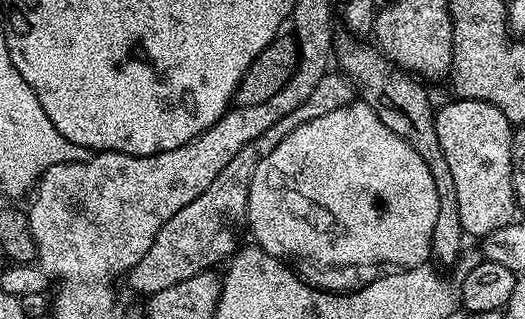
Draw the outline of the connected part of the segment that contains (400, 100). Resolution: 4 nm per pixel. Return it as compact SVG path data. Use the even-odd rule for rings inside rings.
M360 39L348 40L350 41L337 40L334 45L334 61L335 64L336 61L340 64L339 72L358 90L359 100L371 107L374 115L378 115L378 119L382 119L382 123L386 123L394 135L406 139L406 143L410 143L410 147L422 155L422 163L430 167L434 187L438 187L438 219L434 219L430 253L442 264L450 265L459 259L466 234L458 215L458 191L454 187L454 175L450 175L450 163L446 163L446 155L438 143L434 104L428 98L427 91L416 82L419 80L393 65L379 48L371 44L363 45L365 42Z

